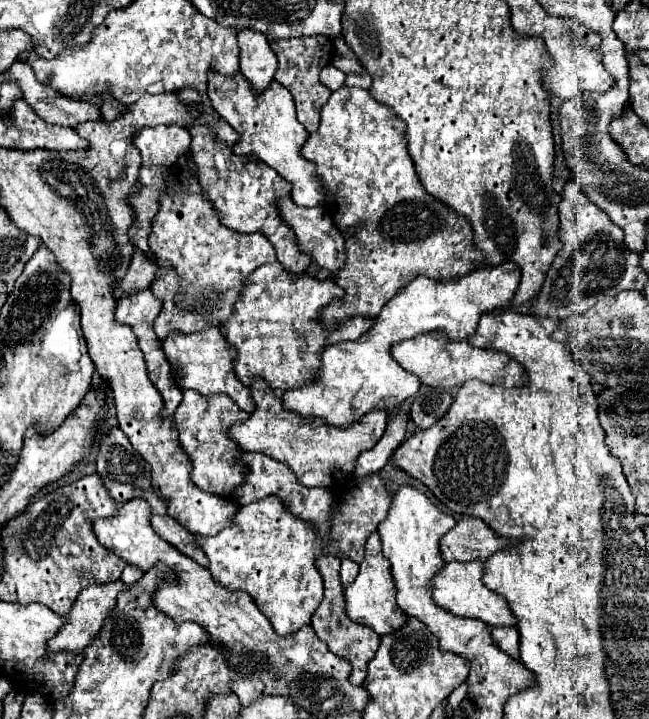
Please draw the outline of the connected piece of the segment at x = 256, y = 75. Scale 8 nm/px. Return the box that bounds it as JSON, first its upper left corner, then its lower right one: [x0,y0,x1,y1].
[236,28,278,92]

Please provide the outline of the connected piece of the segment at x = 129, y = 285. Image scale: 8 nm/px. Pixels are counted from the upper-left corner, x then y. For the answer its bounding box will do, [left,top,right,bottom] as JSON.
[114,252,158,298]

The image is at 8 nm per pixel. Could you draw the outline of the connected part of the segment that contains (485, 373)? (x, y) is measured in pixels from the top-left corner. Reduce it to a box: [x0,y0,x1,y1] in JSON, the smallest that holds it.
[392,332,528,390]

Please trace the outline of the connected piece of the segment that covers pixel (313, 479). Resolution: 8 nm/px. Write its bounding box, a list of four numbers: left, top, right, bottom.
[230,380,388,488]

